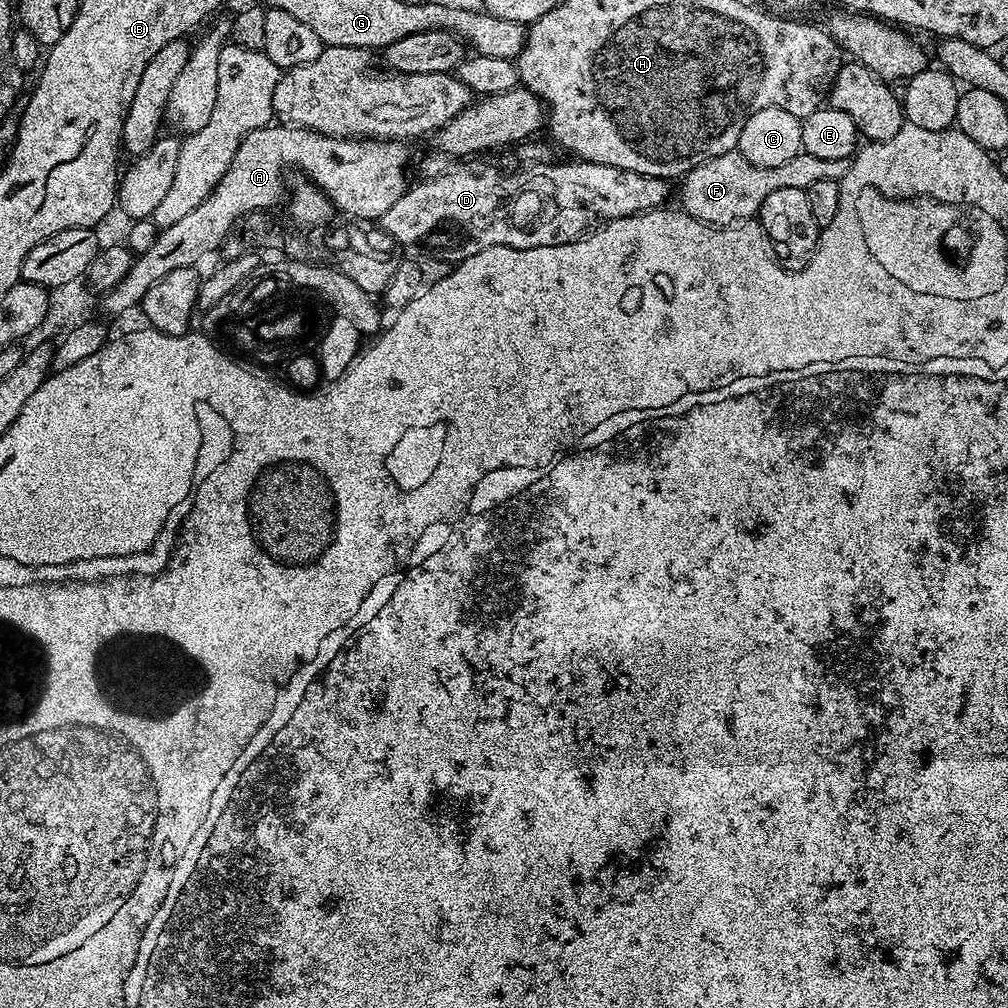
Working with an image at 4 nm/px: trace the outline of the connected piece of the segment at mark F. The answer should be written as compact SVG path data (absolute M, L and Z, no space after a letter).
M738 150L727 152L684 173L679 181L679 207L703 224L730 228L734 224L751 221L769 194L777 190L807 190L814 186L814 182L840 181L851 165L849 158L814 158L814 154L806 154L802 150L790 158L790 162L782 162L782 166L754 166L754 162L747 160Z

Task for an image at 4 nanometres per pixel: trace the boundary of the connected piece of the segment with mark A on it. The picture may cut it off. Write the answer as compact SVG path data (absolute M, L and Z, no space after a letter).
M273 122L267 124L264 128L255 128L250 130L250 134L246 134L246 138L242 138L242 142L238 146L238 150L234 154L234 158L230 162L230 170L226 170L226 174L222 174L222 178L218 182L218 186L214 186L214 190L211 194L206 197L198 206L194 206L194 210L190 210L190 214L186 214L182 217L179 222L174 222L174 226L169 228L161 228L157 231L154 242L150 246L150 250L139 253L133 259L132 265L130 266L130 274L126 274L126 278L122 278L122 282L118 282L118 286L114 286L114 290L103 293L102 300L104 300L104 308L112 316L120 316L123 312L128 312L132 307L143 305L144 299L146 298L146 290L150 290L150 286L154 286L154 282L159 282L161 278L166 278L166 274L170 274L170 270L182 270L183 268L191 268L199 265L199 260L203 256L208 256L211 252L219 253L223 249L224 241L229 239L232 227L243 221L245 218L259 213L261 210L268 210L264 208L272 208L280 199L283 201L286 196L286 188L284 192L284 168L301 168L305 172L307 179L311 181L315 187L319 188L325 196L328 197L329 202L332 203L333 209L337 213L345 212L348 216L357 216L357 221L360 222L376 222L379 221L382 214L386 214L386 210L390 210L390 206L394 206L394 202L398 202L398 198L402 198L402 194L407 188L410 187L410 179L404 171L408 168L408 148L409 145L402 140L377 140L375 138L349 138L347 136L327 136L321 132L315 132L309 128L293 128L290 124L281 124L279 122Z

